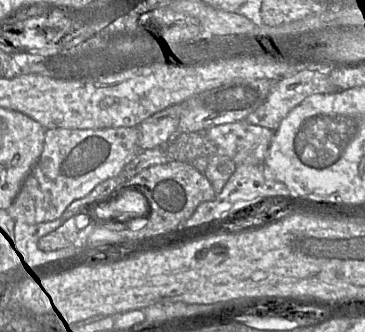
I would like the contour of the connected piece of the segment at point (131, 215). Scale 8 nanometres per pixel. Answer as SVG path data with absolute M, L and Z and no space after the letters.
M128 188L105 209L104 214L120 223L128 223L133 219L145 218L149 214L146 198L136 189Z

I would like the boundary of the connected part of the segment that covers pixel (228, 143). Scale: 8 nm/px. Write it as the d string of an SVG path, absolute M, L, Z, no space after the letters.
M243 120L211 127L206 134L236 164L264 164L274 132Z

